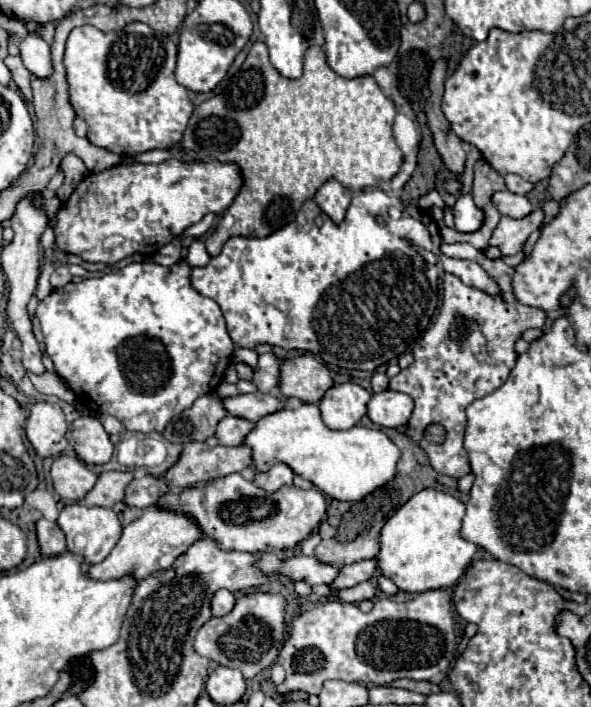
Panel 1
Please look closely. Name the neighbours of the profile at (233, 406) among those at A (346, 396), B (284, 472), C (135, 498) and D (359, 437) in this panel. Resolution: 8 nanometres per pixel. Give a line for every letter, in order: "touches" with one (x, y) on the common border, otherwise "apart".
A: apart
B: apart
C: apart
D: touches (268, 414)

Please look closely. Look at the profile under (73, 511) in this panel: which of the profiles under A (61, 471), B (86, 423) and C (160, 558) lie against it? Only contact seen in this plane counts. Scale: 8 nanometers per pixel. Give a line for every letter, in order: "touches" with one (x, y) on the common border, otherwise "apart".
A: touches (73, 502)
B: apart
C: touches (111, 550)

